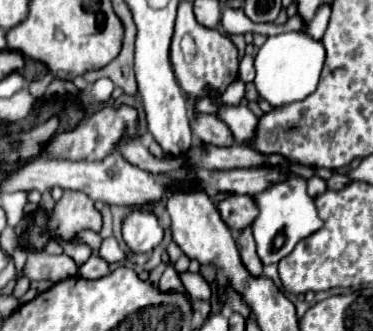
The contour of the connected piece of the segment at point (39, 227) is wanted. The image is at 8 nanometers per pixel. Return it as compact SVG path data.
M65 190L61 200L55 202L55 208L51 212L43 212L43 210L35 210L31 216L25 216L27 220L27 250L43 250L47 246L49 240L65 240L65 242L75 242L77 234L81 230L95 230L99 232L103 226L103 218L101 212L95 208L93 200L83 194L83 192L71 192Z

